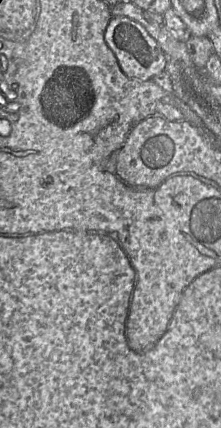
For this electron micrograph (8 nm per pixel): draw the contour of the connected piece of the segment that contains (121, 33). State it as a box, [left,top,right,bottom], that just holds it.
[105,17,167,80]

